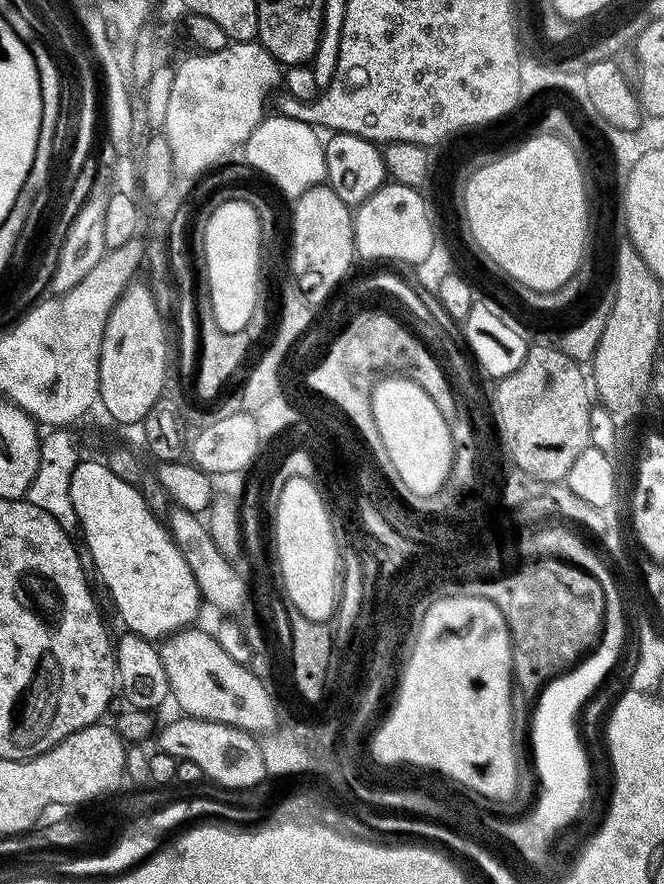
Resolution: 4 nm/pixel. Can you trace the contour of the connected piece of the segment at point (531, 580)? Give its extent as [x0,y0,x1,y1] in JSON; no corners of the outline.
[497,558,604,713]

